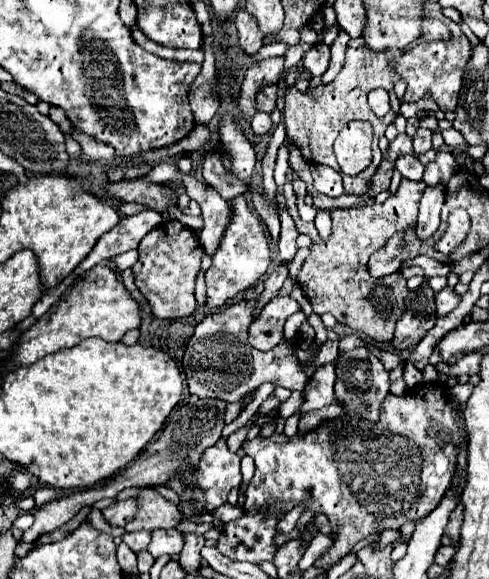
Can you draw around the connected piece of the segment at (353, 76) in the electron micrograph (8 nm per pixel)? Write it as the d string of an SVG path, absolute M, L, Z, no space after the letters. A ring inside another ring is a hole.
M357 37L357 39L349 41L347 61L341 69L341 73L331 83L327 83L327 85L321 83L317 87L309 87L305 93L299 91L295 85L287 87L285 107L283 107L283 125L287 129L287 135L297 143L301 155L309 163L329 165L339 171L339 165L337 165L335 153L333 153L333 143L335 143L339 131L353 119L371 121L373 129L375 129L375 140L379 141L379 137L385 135L389 123L397 117L399 105L401 105L393 91L395 83L399 81L399 75L393 69L393 61L399 57L401 57L399 51L375 53L375 51L367 49L367 45L361 41L361 37ZM375 87L385 87L385 91L391 97L391 111L385 117L377 117L367 105L367 91L371 91Z

